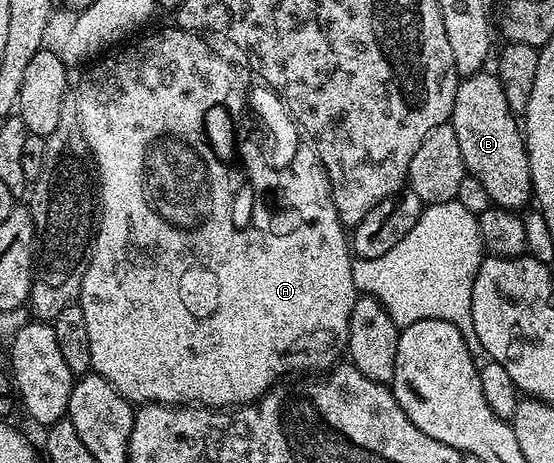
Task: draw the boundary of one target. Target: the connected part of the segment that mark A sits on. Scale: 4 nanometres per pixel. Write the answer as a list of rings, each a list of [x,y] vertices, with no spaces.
[[[171,29],[148,34],[145,38],[137,37],[133,46],[121,45],[117,54],[109,53],[104,56],[109,58],[101,57],[101,62],[90,67],[77,86],[75,83],[78,120],[92,157],[98,160],[98,229],[86,276],[82,280],[78,305],[85,313],[91,369],[102,375],[129,402],[231,408],[255,403],[257,398],[268,393],[285,376],[297,372],[324,372],[337,365],[339,358],[336,357],[345,353],[348,344],[350,312],[358,297],[352,275],[354,255],[350,249],[349,235],[334,208],[332,185],[322,160],[316,154],[316,147],[308,144],[298,150],[290,172],[284,174],[284,182],[276,186],[276,198],[264,202],[263,188],[252,186],[252,178],[258,177],[260,169],[266,166],[266,154],[248,147],[247,138],[252,134],[253,122],[249,109],[249,83],[244,83],[239,68],[227,62],[222,55],[215,54],[200,39],[203,37],[199,33]]]

